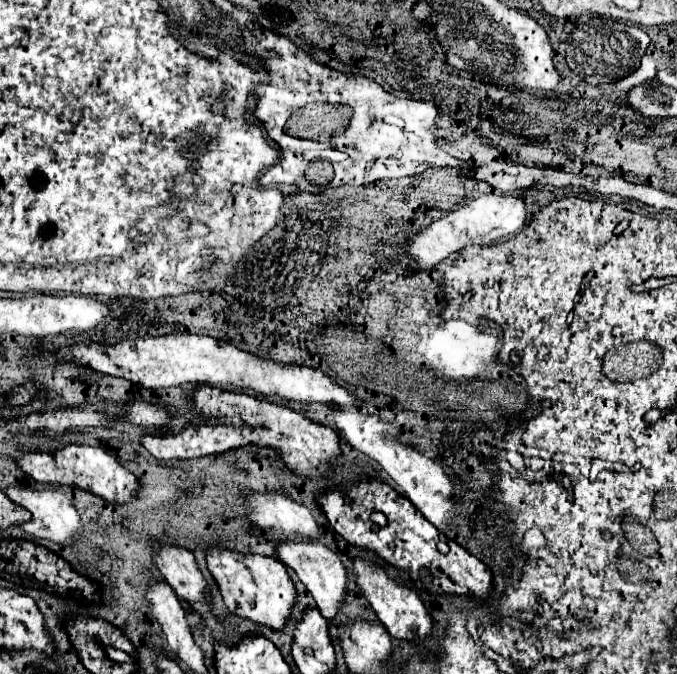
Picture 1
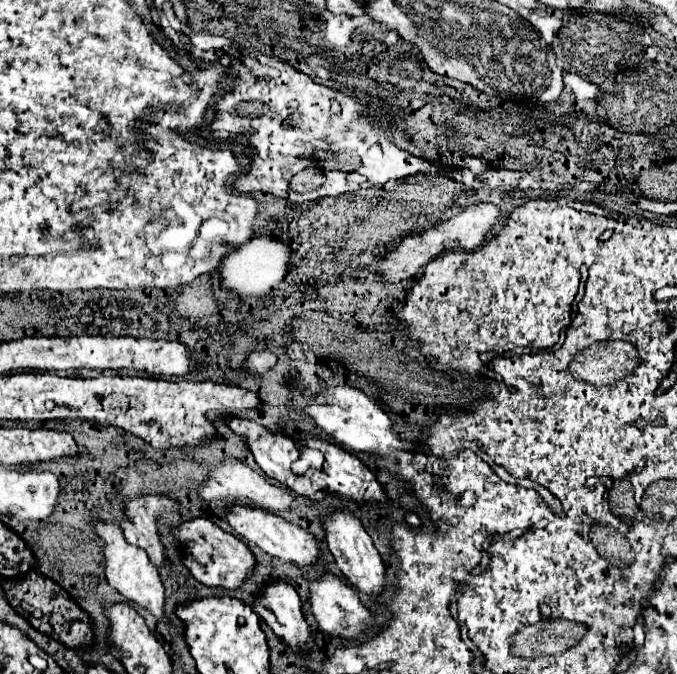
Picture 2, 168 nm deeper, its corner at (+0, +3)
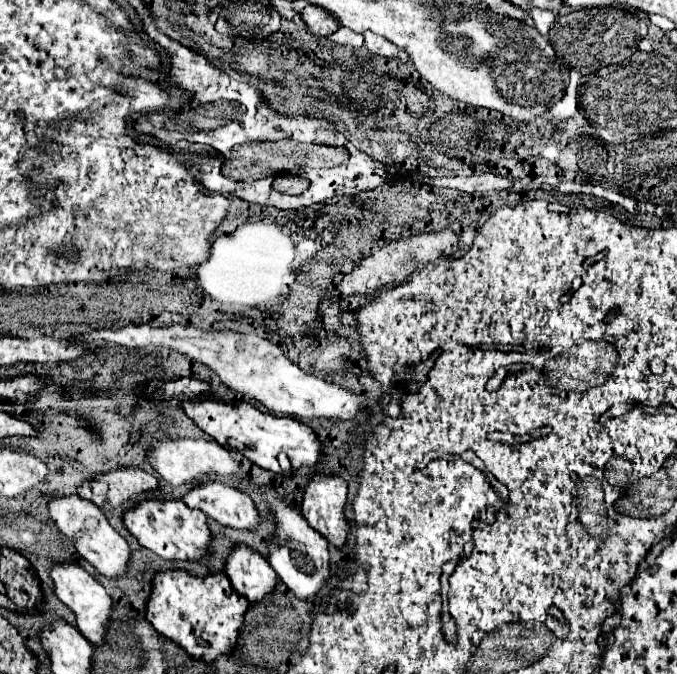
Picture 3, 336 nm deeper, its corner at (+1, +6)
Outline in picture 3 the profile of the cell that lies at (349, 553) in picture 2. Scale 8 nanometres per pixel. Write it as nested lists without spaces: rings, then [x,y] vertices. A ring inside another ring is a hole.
[[[315,472],[303,488],[303,518],[313,526],[313,530],[323,534],[337,548],[345,546],[347,532],[351,528],[343,512],[345,498],[347,482],[341,476],[327,476]]]

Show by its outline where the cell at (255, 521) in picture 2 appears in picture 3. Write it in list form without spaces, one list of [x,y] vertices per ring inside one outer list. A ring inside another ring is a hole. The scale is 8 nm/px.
[[[201,482],[181,498],[189,508],[201,510],[207,518],[237,530],[253,530],[259,524],[259,512],[253,500],[221,482]]]

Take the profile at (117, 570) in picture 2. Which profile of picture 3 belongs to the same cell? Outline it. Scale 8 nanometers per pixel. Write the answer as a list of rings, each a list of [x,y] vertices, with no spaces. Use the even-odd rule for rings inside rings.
[[[77,494],[71,496],[63,496],[63,498],[53,498],[49,502],[49,516],[55,524],[55,528],[73,542],[77,554],[81,558],[85,558],[89,564],[93,564],[103,576],[107,578],[115,578],[119,574],[123,574],[127,570],[127,562],[131,558],[129,546],[127,542],[109,526],[107,518],[103,516],[103,512],[93,504],[87,502],[83,498],[79,498]]]

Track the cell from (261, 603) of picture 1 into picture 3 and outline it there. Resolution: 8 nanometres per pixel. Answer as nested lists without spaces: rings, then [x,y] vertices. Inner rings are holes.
[[[143,500],[123,514],[123,526],[143,548],[167,560],[199,560],[205,556],[211,540],[207,516],[201,510],[191,510],[181,500]]]

